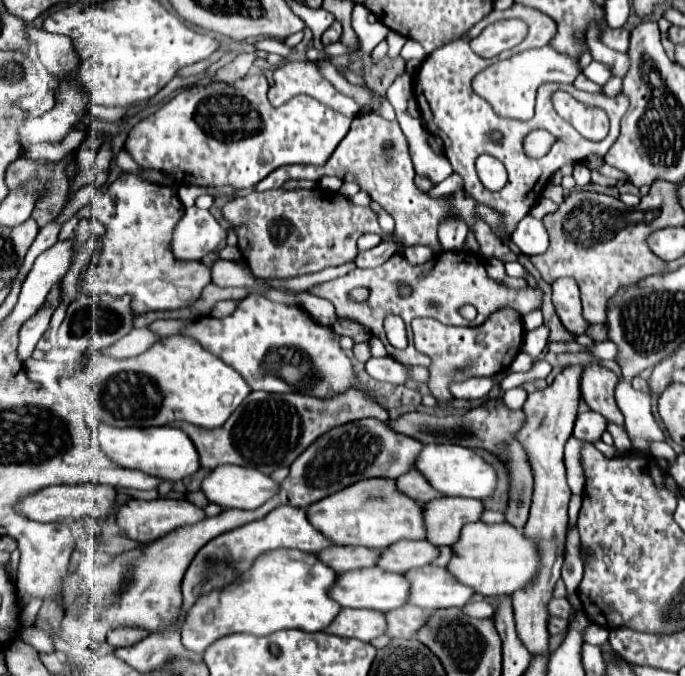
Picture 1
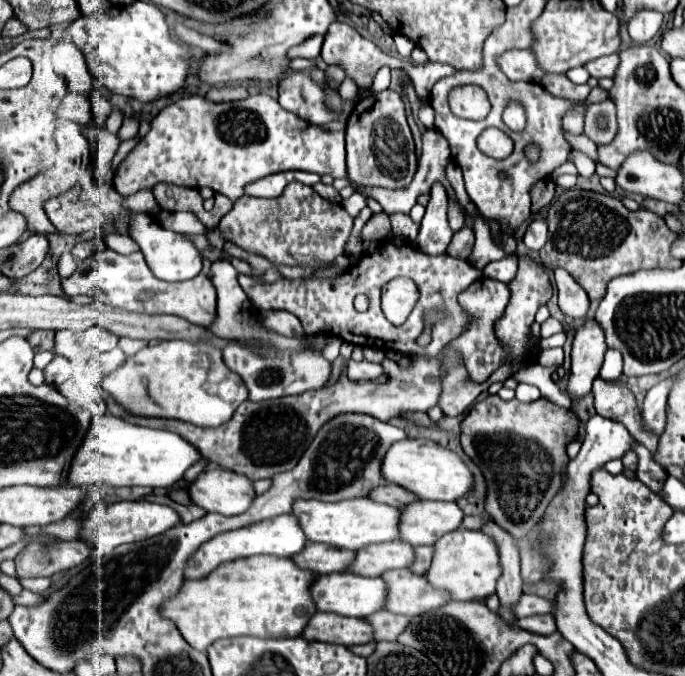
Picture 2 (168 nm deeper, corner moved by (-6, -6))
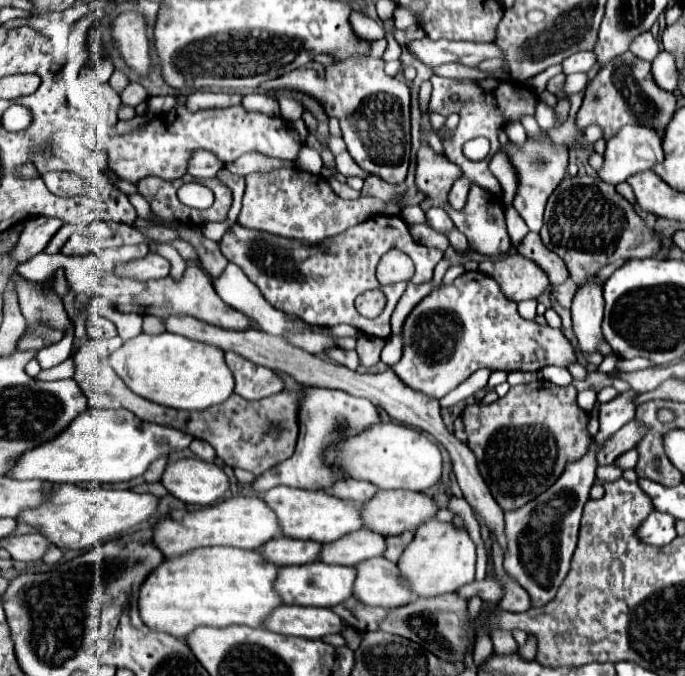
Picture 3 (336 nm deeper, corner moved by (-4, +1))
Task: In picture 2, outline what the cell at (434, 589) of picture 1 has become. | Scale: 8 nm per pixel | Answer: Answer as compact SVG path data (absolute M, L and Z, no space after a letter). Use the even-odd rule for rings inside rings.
M408 568L386 572L384 580L390 590L388 604L386 604L388 612L420 616L420 614L436 610L452 600L450 592L434 588L426 580L426 576L414 574Z

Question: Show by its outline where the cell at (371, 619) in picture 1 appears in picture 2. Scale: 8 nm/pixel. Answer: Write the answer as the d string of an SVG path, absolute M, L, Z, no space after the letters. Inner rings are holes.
M316 612L316 616L312 616L312 624L308 624L304 632L304 638L344 646L368 644L374 640L374 628L368 620L348 618L332 612Z

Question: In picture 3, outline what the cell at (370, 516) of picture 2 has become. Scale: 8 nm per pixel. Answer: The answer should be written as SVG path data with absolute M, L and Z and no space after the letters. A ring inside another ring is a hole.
M274 487L264 493L264 503L270 505L270 509L278 517L278 527L282 535L292 539L306 539L306 541L318 541L318 543L330 543L340 539L342 535L362 529L360 519L360 505L342 501L338 497L328 495L326 491L306 491L306 489L290 489L290 487Z

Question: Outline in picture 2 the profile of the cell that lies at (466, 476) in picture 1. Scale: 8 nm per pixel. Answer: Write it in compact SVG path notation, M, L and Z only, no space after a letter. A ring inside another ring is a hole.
M422 438L402 440L388 450L388 456L384 458L384 478L386 482L410 488L410 492L420 496L420 500L456 502L474 488L474 474L456 452Z

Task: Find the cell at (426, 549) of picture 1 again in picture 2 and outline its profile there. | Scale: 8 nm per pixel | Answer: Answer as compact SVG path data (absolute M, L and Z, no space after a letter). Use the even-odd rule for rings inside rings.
M394 540L388 544L372 544L372 548L356 552L356 568L352 568L352 572L362 576L382 576L394 568L410 568L414 560L416 552L408 542Z

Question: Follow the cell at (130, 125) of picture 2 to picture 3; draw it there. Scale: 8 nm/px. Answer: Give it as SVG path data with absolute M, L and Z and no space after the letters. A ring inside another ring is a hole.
M132 81L132 83L128 83L128 87L120 93L120 99L122 99L122 103L136 107L138 103L142 103L142 101L148 99L148 93L146 93L146 89L144 89L140 83L134 83L134 81Z

